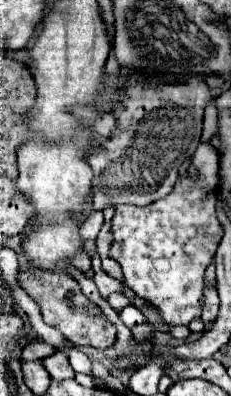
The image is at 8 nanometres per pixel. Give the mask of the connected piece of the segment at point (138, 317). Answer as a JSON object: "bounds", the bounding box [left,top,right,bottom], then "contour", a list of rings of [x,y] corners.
{"bounds":[120,306,146,328],"contour":[[[126,306],[122,312],[120,312],[120,318],[122,318],[122,322],[128,326],[128,328],[132,328],[132,326],[136,326],[136,324],[144,324],[146,322],[146,318],[144,318],[144,314],[136,308],[136,306]]]}

